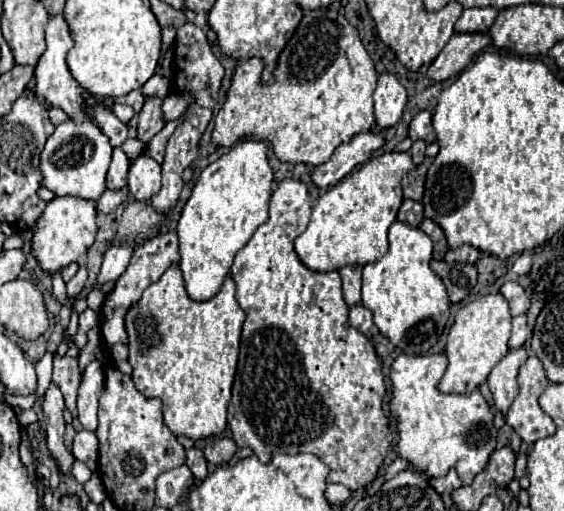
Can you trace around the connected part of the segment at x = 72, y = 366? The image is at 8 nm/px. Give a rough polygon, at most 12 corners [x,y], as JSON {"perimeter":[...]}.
{"perimeter":[[53,356],[53,382],[65,406],[77,416],[75,398],[81,380],[75,356]]}

